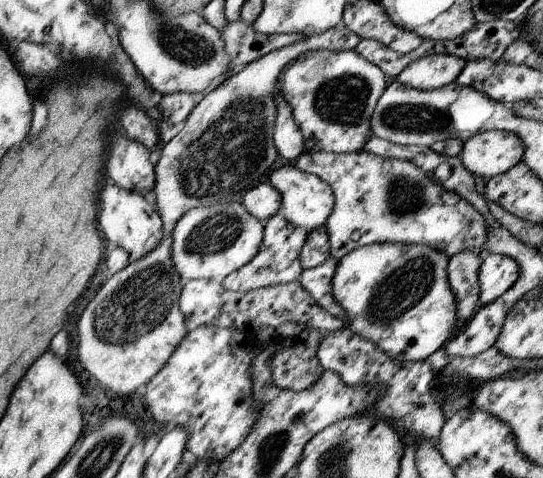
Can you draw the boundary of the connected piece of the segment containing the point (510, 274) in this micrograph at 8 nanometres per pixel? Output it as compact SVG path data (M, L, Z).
M487 254L479 271L481 307L501 297L519 275L518 263L503 254Z

